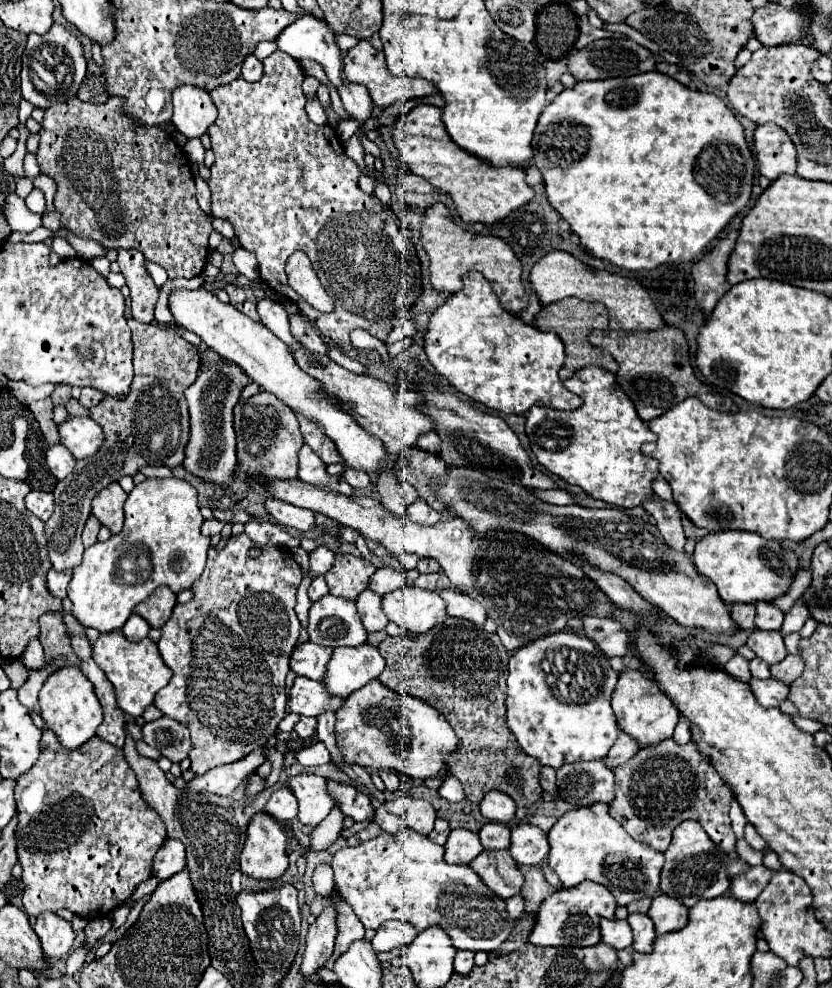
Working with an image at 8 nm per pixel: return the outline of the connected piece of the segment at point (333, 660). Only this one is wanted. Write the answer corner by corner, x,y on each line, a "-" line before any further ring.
368,643
358,647
336,647
326,665
322,685
332,697
346,699
352,691
376,679
384,667
384,657

